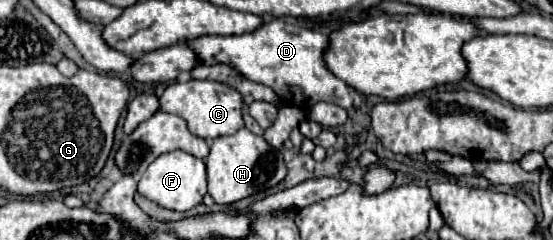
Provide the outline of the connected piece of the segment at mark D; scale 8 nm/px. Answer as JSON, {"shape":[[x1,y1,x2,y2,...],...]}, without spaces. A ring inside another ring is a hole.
{"shape":[[270,17,252,33,242,35,202,35,184,41,192,47,200,65,230,65,240,71,248,81,268,85,280,99,280,105,292,105,298,109,310,109,318,101,334,103,344,109,358,107,362,95,348,87,344,81,334,77,322,59,328,47,328,35,310,27,300,27,286,21,286,17]]}

